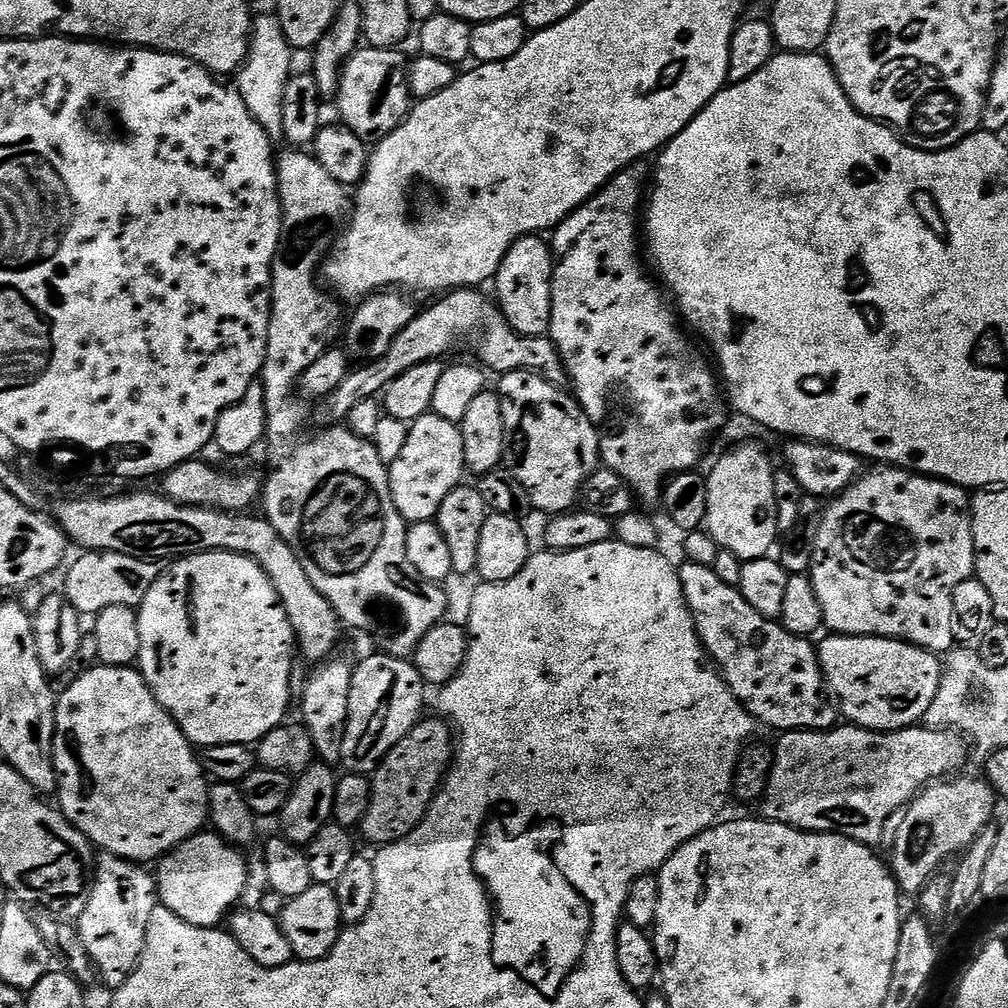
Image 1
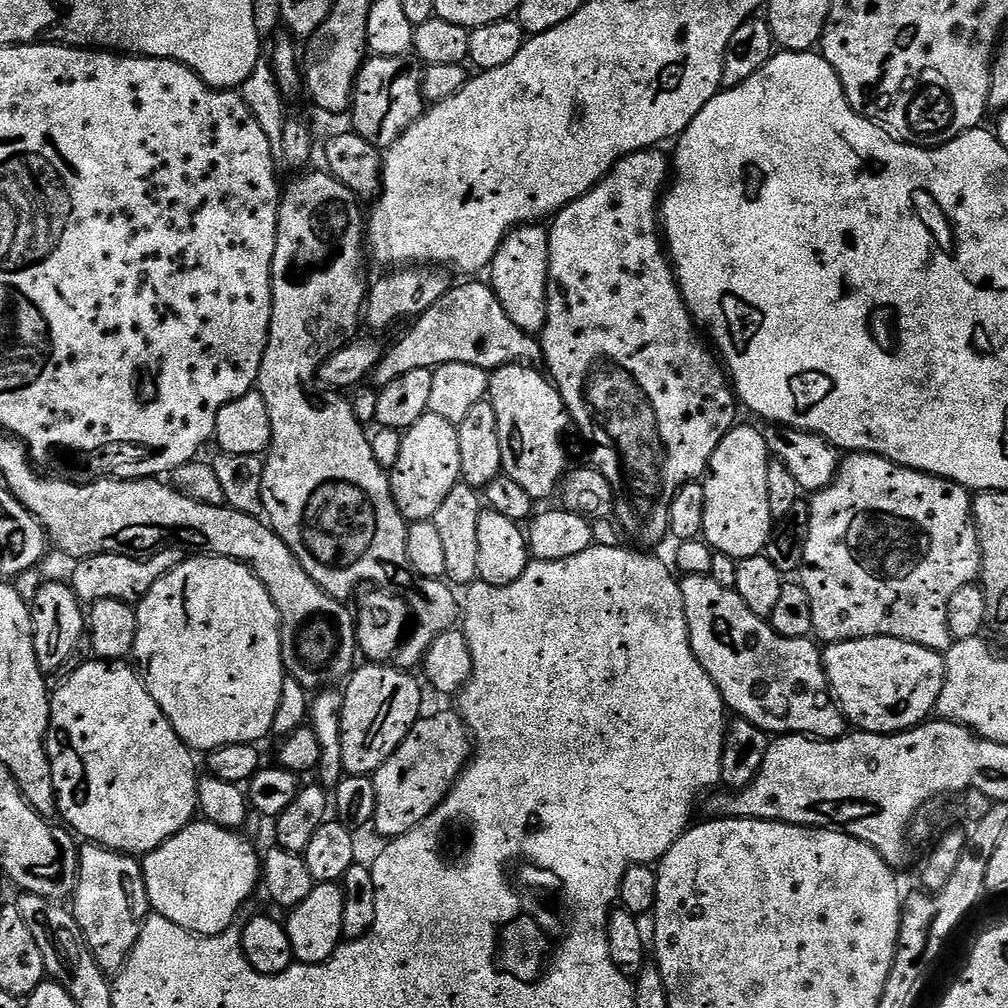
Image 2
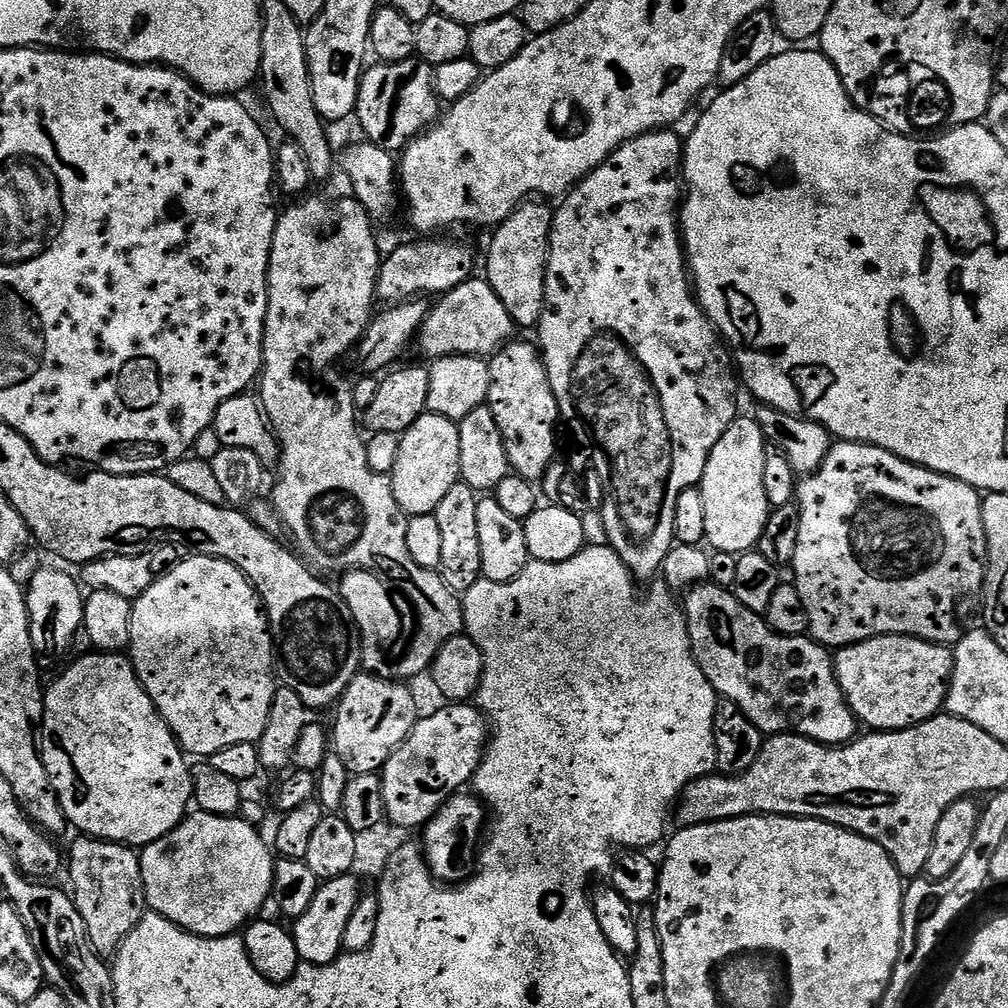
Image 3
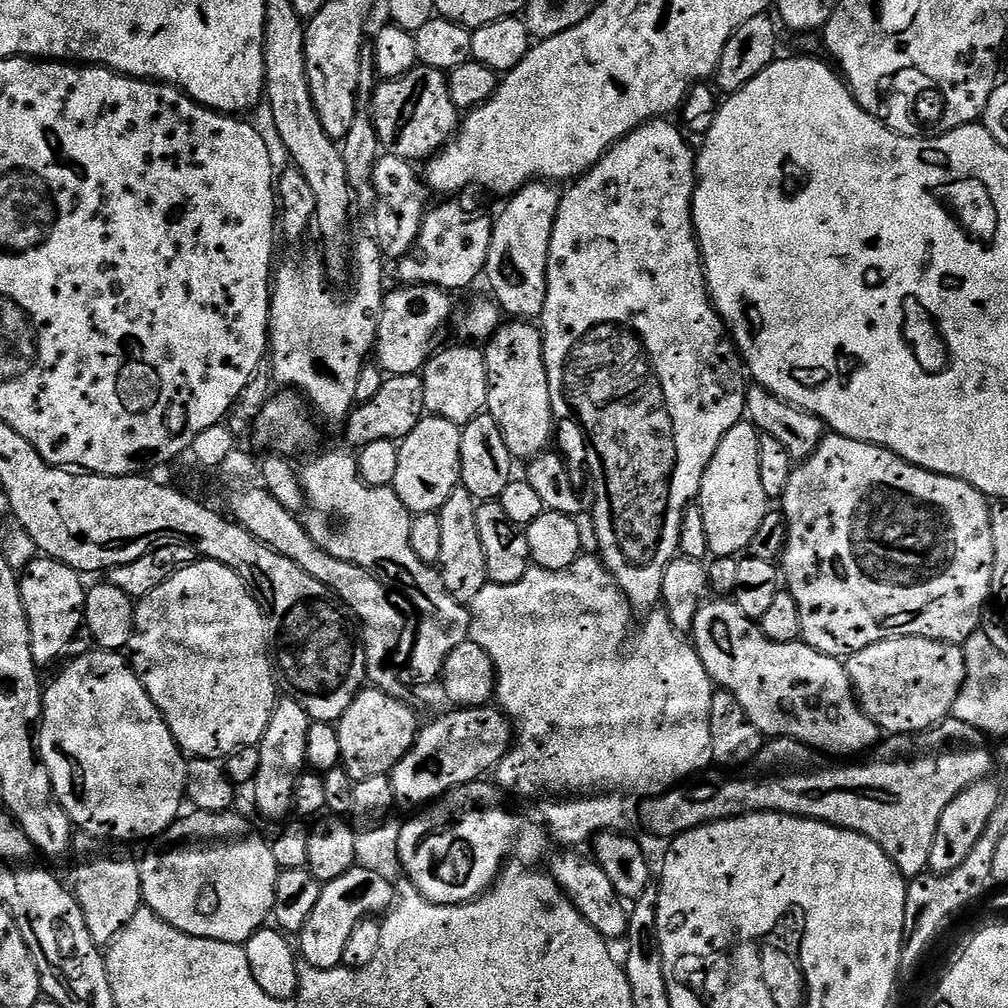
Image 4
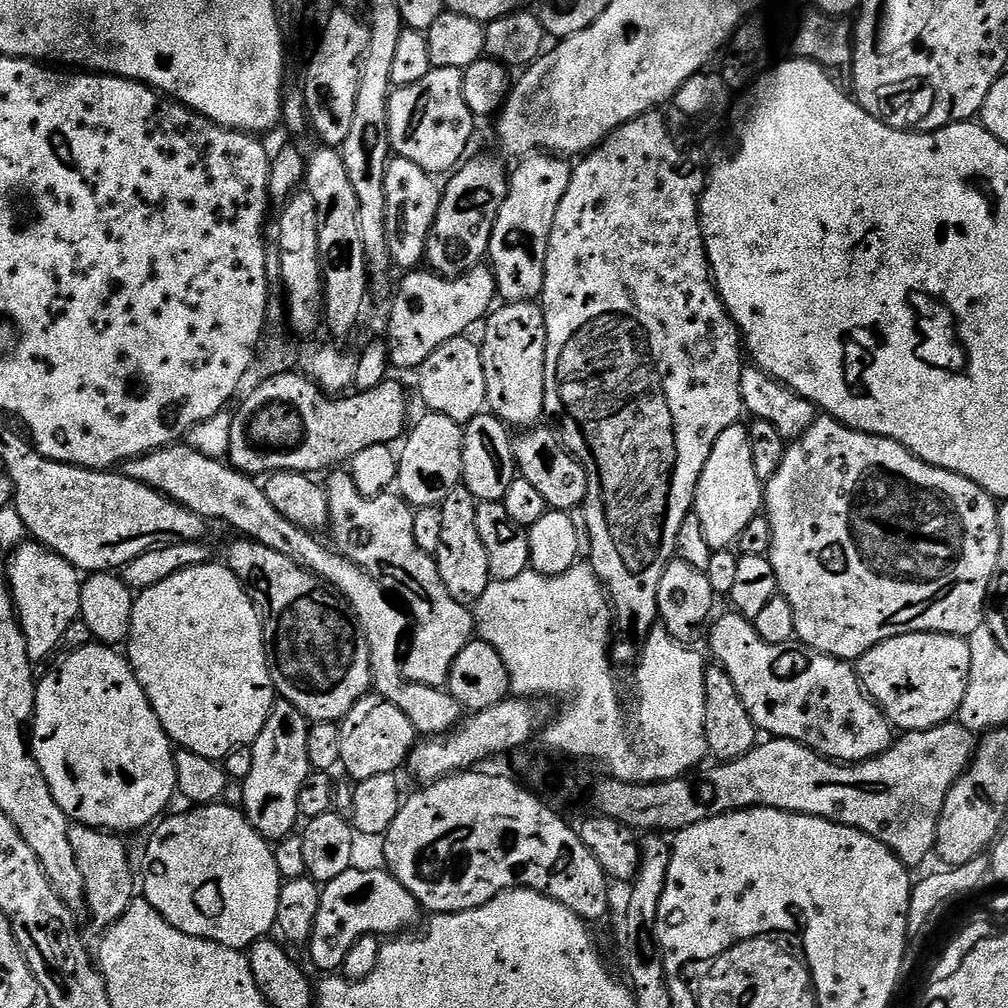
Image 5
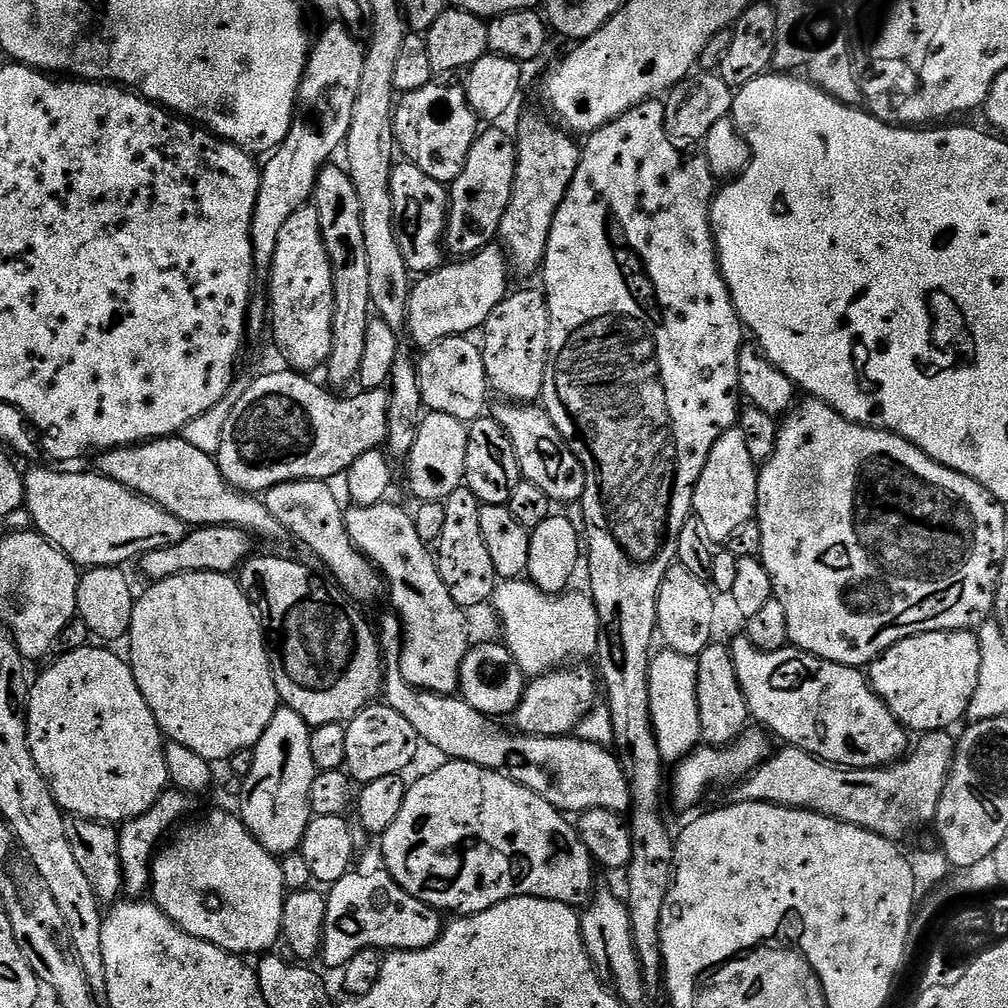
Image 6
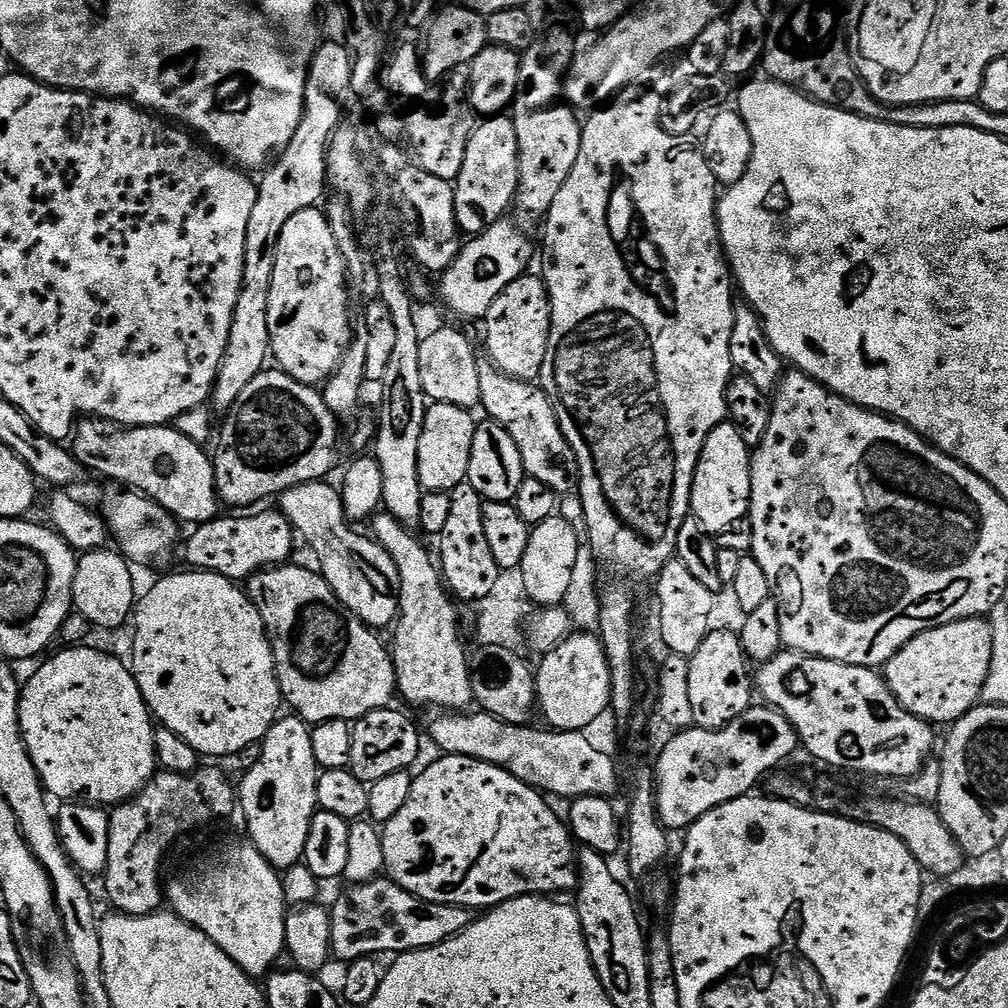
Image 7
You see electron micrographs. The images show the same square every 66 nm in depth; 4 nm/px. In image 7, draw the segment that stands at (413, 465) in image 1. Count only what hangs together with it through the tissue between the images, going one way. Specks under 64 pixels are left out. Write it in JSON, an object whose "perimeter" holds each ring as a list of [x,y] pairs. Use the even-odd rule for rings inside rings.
{"perimeter":[[[432,404],[429,407],[422,438],[418,438],[418,478],[425,492],[446,492],[451,494],[468,478],[470,466],[470,446],[474,442],[477,421],[467,408],[449,404]]]}

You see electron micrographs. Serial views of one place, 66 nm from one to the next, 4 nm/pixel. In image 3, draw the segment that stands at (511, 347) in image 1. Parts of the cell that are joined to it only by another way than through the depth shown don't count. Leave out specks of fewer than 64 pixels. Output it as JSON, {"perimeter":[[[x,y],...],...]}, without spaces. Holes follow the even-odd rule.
{"perimeter":[[[473,278],[454,290],[443,293],[435,305],[431,305],[424,325],[420,327],[418,348],[428,362],[441,360],[447,356],[479,356],[491,358],[513,343],[518,329],[506,306],[502,306],[502,298],[494,294],[487,279]]]}

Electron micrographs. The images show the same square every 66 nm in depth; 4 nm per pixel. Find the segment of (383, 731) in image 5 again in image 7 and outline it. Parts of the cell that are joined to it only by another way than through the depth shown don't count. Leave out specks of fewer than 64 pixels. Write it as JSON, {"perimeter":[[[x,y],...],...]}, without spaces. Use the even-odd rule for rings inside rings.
{"perimeter":[[[389,706],[374,710],[352,724],[348,768],[363,784],[371,786],[378,778],[386,778],[386,774],[411,769],[420,756],[420,732],[415,722],[394,709]]]}

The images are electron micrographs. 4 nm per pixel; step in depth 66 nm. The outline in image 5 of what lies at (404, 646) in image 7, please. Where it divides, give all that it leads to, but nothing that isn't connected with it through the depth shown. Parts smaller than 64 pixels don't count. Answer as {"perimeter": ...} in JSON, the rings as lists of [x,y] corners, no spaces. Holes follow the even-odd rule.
{"perimeter":[[[344,470],[333,471],[328,478],[331,543],[347,560],[367,570],[385,590],[397,597],[400,595],[414,621],[408,657],[405,655],[402,660],[405,678],[422,686],[444,688],[454,658],[458,658],[473,639],[473,613],[450,598],[450,590],[446,590],[446,582],[442,582],[442,574],[438,574],[433,553],[422,550],[418,542],[414,542],[413,505],[399,494],[363,496]]]}

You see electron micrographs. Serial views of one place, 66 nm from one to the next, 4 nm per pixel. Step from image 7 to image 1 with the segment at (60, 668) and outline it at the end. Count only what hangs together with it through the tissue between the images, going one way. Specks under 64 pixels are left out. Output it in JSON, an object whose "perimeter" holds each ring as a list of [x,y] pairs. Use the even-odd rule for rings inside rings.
{"perimeter":[[[97,666],[90,669],[74,686],[70,686],[66,691],[59,693],[56,702],[56,733],[52,743],[52,757],[56,767],[56,778],[58,781],[58,807],[63,812],[64,817],[71,822],[76,829],[87,836],[88,841],[97,849],[103,850],[110,856],[121,856],[123,860],[133,862],[148,862],[144,860],[159,861],[167,856],[173,848],[179,847],[209,823],[208,818],[208,789],[209,781],[203,766],[200,765],[200,757],[197,749],[189,742],[183,730],[176,724],[176,720],[169,714],[160,703],[154,698],[154,694],[149,690],[144,677],[140,675],[135,667],[126,668],[105,668]]]}

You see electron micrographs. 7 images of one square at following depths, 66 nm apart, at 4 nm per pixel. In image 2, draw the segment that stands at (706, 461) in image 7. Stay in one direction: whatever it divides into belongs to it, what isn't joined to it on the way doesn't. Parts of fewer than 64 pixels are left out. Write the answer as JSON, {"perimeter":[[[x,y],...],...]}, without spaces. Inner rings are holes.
{"perimeter":[[[740,422],[718,442],[702,480],[705,490],[703,539],[709,548],[730,554],[738,562],[761,555],[772,536],[774,521],[770,514],[770,489],[766,486],[769,459],[763,431]]]}

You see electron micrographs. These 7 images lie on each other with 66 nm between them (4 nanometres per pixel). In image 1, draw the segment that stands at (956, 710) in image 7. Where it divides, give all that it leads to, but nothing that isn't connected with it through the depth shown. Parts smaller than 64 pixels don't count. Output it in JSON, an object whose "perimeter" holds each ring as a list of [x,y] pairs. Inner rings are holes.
{"perimeter":[[[828,634],[825,637],[825,640],[818,644],[820,670],[824,673],[827,687],[838,705],[839,715],[843,719],[845,716],[849,725],[868,728],[872,732],[897,732],[919,725],[923,721],[940,685],[942,660],[937,653],[917,648],[915,644],[907,644],[904,640],[889,640],[887,636]]]}

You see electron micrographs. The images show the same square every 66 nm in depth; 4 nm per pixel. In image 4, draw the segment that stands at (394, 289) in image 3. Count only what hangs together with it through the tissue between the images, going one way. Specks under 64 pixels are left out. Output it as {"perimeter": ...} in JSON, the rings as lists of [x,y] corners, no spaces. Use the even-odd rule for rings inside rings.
{"perimeter":[[[452,198],[449,204],[441,208],[433,207],[422,222],[422,230],[418,234],[416,244],[408,254],[395,265],[396,276],[401,285],[429,284],[435,288],[443,288],[449,293],[456,294],[459,288],[468,288],[476,279],[481,279],[482,273],[488,266],[490,254],[490,238],[492,237],[493,217],[483,216],[472,204],[459,204],[459,199]]]}

